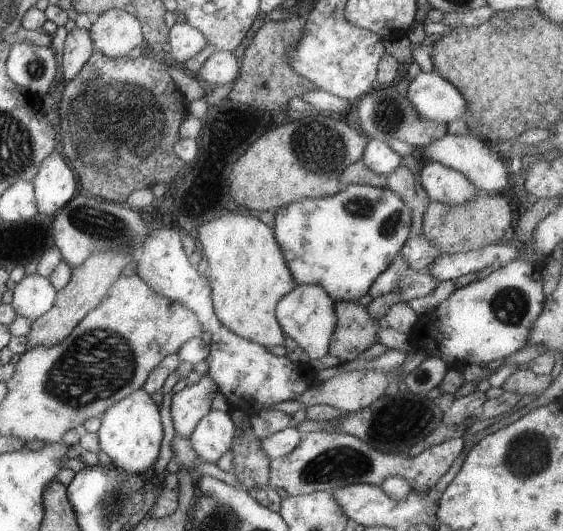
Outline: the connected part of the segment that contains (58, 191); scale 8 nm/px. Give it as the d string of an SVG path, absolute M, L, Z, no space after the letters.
M58 148L42 158L31 181L37 212L42 216L54 214L78 192L77 178Z

